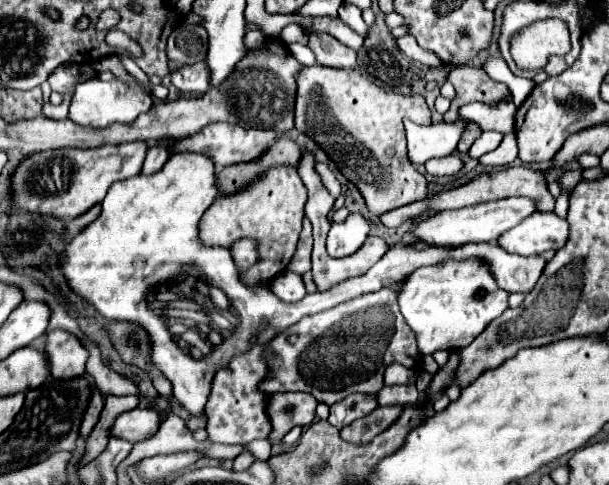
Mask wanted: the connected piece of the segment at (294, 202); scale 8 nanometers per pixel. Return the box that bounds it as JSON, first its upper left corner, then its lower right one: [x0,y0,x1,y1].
[199,166,307,286]

